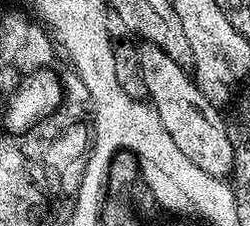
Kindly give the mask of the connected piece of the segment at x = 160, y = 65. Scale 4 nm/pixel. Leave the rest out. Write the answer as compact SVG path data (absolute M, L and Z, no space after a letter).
M144 42L138 49L138 64L142 67L142 80L148 89L150 104L158 112L166 132L178 144L178 149L202 172L215 178L227 179L232 173L234 148L230 148L228 123L221 107L211 103L199 90L196 80L185 67L174 64L162 48Z

